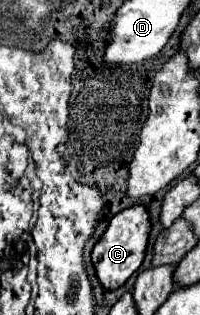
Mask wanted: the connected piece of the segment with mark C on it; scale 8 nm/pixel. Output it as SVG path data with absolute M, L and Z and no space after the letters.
M131 205L109 221L105 235L99 239L91 255L97 277L105 289L121 287L141 267L145 259L149 233L151 233L151 221L149 221L149 211L145 205Z

